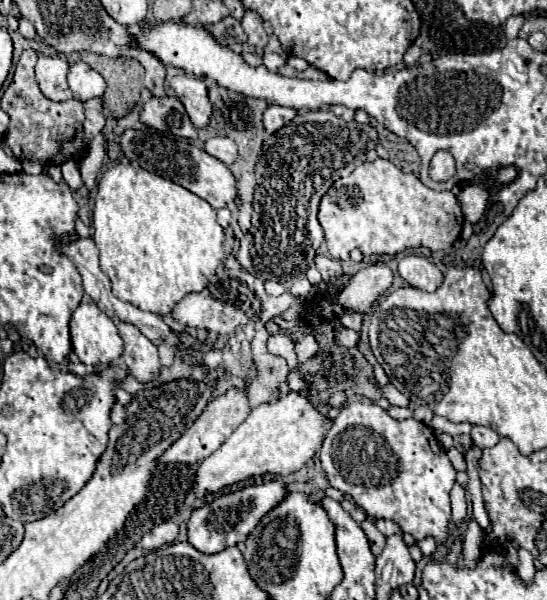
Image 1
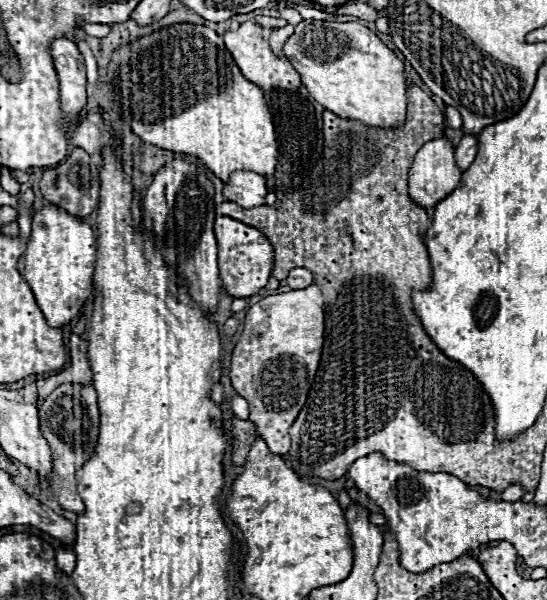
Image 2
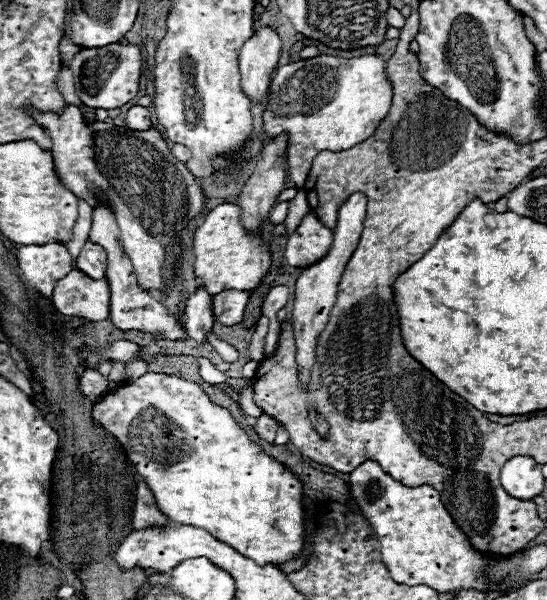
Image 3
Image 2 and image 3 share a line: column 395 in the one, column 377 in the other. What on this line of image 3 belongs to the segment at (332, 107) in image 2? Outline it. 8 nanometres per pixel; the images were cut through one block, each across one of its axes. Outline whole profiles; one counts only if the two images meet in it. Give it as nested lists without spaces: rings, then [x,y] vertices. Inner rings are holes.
[[[320,54],[280,66],[274,72],[262,120],[268,138],[280,132],[290,134],[288,164],[290,170],[296,170],[296,180],[292,182],[300,188],[318,152],[340,152],[364,142],[384,120],[390,104],[392,84],[386,76],[386,62],[382,56],[364,54],[356,58],[338,58]]]

